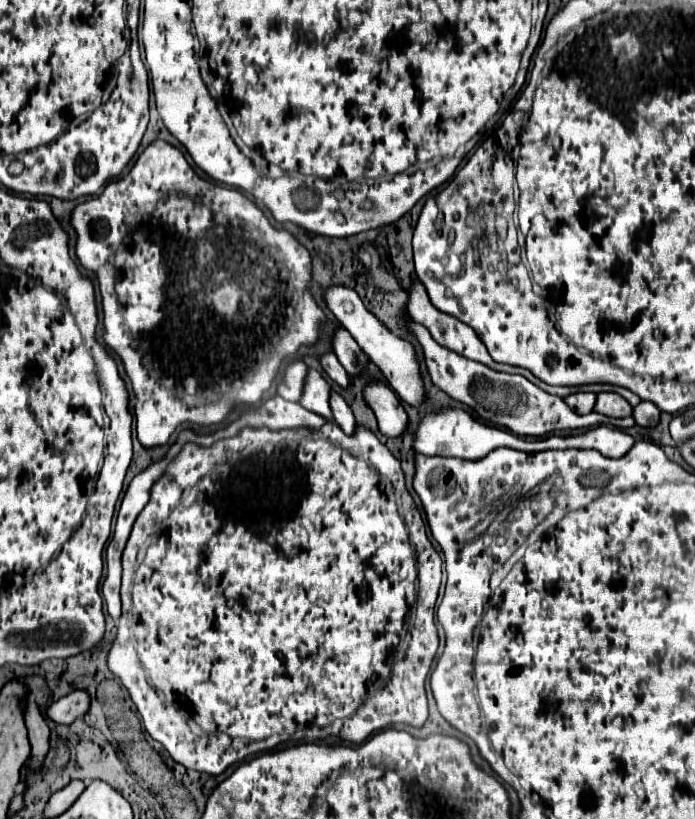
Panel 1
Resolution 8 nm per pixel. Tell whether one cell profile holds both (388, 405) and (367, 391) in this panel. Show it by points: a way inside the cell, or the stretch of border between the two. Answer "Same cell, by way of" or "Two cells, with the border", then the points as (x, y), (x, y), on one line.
Same cell, by way of (381, 393)

